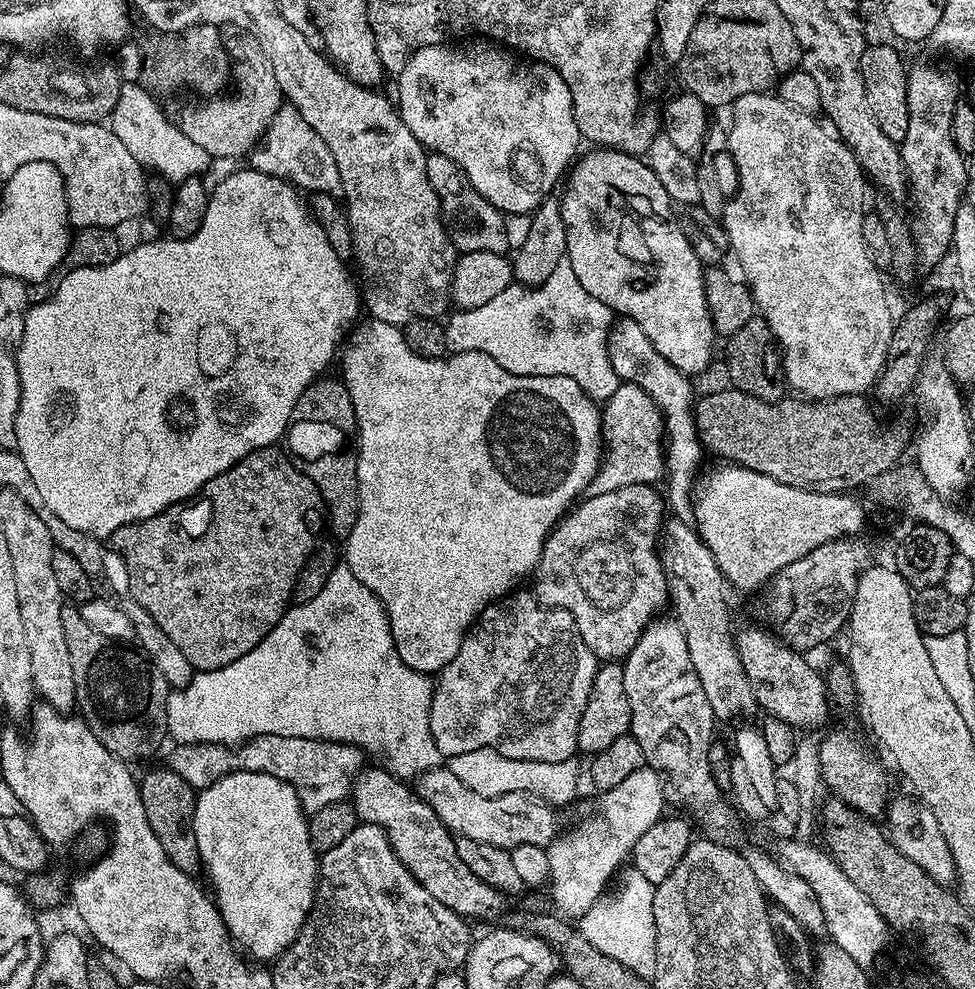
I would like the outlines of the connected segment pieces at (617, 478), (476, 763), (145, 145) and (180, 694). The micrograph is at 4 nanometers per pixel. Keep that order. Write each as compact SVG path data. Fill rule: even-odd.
M620 382L617 390L602 408L602 463L596 477L588 483L588 496L606 494L606 490L618 490L631 484L657 483L662 476L662 415L660 409L646 392L636 384Z
M493 748L474 750L466 754L458 754L454 758L454 770L470 790L483 796L501 796L515 792L527 792L543 798L553 806L568 804L576 796L582 780L582 764L573 758L562 762L530 762L529 760L515 760L506 758L495 752Z
M121 83L118 102L110 117L112 133L116 135L118 142L122 142L122 146L126 146L126 150L130 150L130 154L134 154L140 167L149 173L173 182L188 180L192 176L203 177L210 164L206 150L202 150L202 146L196 145L192 139L186 138L177 123L173 119L168 120L155 99L157 97L143 83Z
M337 563L336 568L330 574L326 586L314 594L314 598L303 602L296 602L289 607L283 618L242 658L230 662L230 666L222 666L218 670L209 672L196 672L188 685L169 691L168 694L168 736L176 739L177 745L182 744L226 744L239 746L245 740L252 740L255 736L276 734L278 736L293 736L294 738L314 738L315 740L333 740L339 744L352 744L365 753L380 756L389 756L392 760L404 764L408 760L408 739L412 736L412 720L427 721L428 711L432 705L432 693L434 680L429 673L419 672L402 662L402 658L396 653L396 643L390 630L390 622L382 602L358 578L354 578L354 570L350 570L347 564Z

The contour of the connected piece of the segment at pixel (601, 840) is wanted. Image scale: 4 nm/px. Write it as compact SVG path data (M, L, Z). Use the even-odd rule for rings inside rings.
M647 766L634 770L634 774L614 786L614 790L606 790L595 798L596 809L592 812L592 820L578 825L565 836L564 833L557 835L546 848L552 900L568 918L582 917L594 906L596 900L605 894L612 875L621 871L620 863L629 859L638 838L642 838L642 834L646 834L646 830L650 830L650 826L657 824L665 815L663 779L660 773Z

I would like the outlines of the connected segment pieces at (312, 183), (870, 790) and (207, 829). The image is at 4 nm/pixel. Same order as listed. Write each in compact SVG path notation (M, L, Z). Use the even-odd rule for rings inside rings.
M281 106L278 109L262 142L252 149L250 164L257 172L267 176L287 178L297 189L305 193L308 191L308 194L340 192L338 162L334 162L330 146L318 138L314 126L310 126L310 122L306 122L306 118L302 118L302 114L298 114L298 110L291 106Z
M836 728L824 741L819 741L820 778L823 787L828 787L833 797L846 802L849 808L858 810L863 816L880 818L885 815L890 798L888 776L884 768L868 753L868 748L852 732Z
M233 770L209 788L199 789L192 829L200 864L208 871L208 880L212 883L210 892L224 925L228 927L228 935L253 961L280 960L296 941L296 935L316 901L318 853L308 833L308 822L309 817L300 805L294 786L265 772Z

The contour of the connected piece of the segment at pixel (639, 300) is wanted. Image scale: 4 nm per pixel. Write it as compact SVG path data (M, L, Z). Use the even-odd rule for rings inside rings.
M596 146L588 151L592 152L586 153L587 151L585 151L571 165L566 176L566 183L563 185L563 188L565 187L564 196L559 197L562 222L566 226L566 246L568 247L566 259L570 262L570 266L574 266L574 274L578 274L578 282L582 282L586 294L598 298L598 302L602 302L607 308L611 308L613 313L632 320L650 338L655 355L668 359L687 377L696 378L699 372L707 370L708 363L712 360L712 340L717 339L716 329L712 327L712 319L706 306L706 290L704 289L705 265L700 263L698 254L694 254L694 250L690 250L690 242L686 242L686 234L681 221L678 222L672 217L673 200L667 196L666 189L655 177L654 170L641 157L631 156L629 152L618 152L615 148L603 146Z

